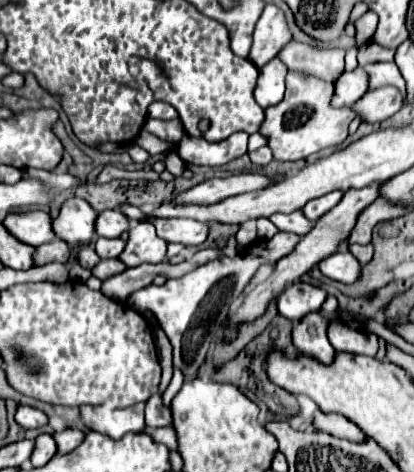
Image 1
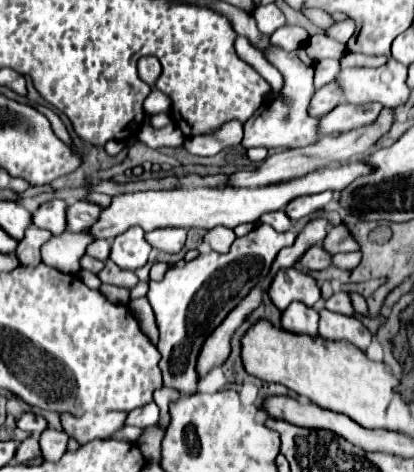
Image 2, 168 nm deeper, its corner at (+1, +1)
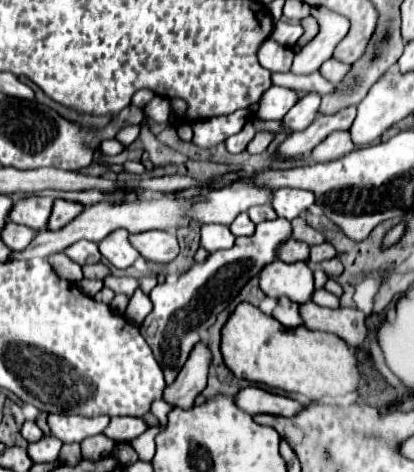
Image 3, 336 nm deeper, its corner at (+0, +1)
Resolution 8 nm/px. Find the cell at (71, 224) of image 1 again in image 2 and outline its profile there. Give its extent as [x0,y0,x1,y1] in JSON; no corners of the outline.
[33,200,65,236]

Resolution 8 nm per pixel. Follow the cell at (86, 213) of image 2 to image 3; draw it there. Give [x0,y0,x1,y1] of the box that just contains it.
[50,200,84,230]

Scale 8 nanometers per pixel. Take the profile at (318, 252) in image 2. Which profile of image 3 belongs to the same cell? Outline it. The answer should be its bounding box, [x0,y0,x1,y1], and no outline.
[278,240,310,262]

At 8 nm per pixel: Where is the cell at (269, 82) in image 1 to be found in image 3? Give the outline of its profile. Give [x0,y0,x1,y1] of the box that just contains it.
[270,22,302,48]

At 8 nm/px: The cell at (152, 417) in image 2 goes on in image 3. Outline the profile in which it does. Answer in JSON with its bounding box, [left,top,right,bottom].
[104,418,148,442]

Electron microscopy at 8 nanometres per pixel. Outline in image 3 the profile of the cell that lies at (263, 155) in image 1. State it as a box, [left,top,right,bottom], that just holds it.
[248,132,274,154]

